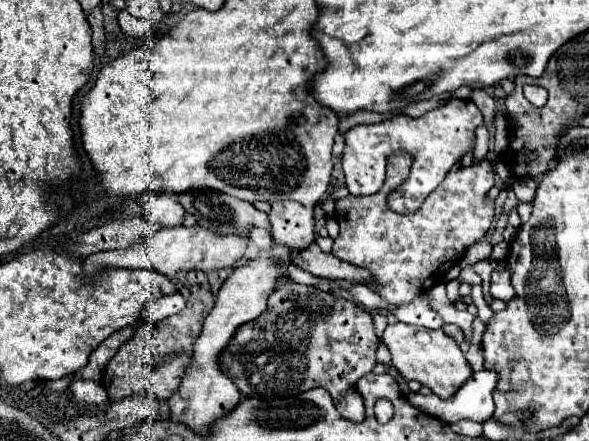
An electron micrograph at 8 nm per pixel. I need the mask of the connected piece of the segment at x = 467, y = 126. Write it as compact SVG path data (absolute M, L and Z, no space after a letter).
M453 97L443 107L427 111L419 119L407 115L395 115L393 119L383 123L351 127L349 133L345 133L345 149L343 149L343 171L349 193L351 195L377 193L385 179L387 157L395 149L405 149L415 157L411 175L401 183L401 187L389 193L387 203L395 213L405 213L405 215L415 213L425 201L425 197L445 179L455 161L459 161L465 155L465 151L473 145L475 129L479 125L483 125L483 115L477 109L477 105L473 105L471 99Z

